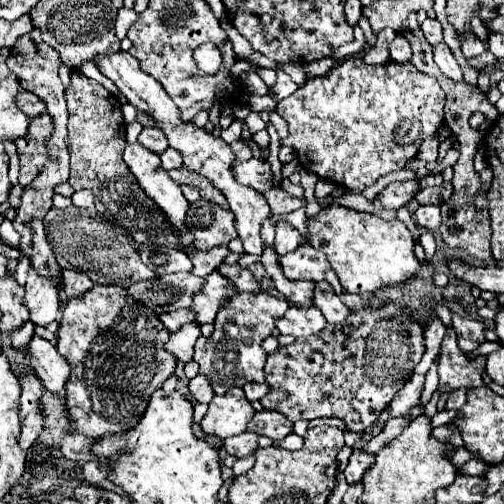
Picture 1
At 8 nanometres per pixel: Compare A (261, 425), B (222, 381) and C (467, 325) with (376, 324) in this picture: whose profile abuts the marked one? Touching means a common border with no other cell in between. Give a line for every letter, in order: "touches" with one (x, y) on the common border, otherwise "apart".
A: touches (280, 413)
B: touches (263, 368)
C: apart

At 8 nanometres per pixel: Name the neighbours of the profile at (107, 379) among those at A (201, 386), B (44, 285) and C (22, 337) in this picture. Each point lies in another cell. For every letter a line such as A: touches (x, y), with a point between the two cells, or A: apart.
A: apart
B: touches (60, 310)
C: apart

